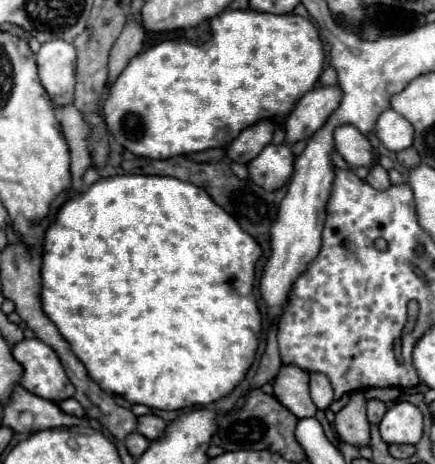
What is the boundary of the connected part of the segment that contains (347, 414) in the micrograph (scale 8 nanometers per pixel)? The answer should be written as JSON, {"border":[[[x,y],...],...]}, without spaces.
{"border":[[[362,391],[350,393],[350,401],[336,413],[336,431],[342,441],[352,445],[368,445],[370,425],[366,419],[366,399]]]}

